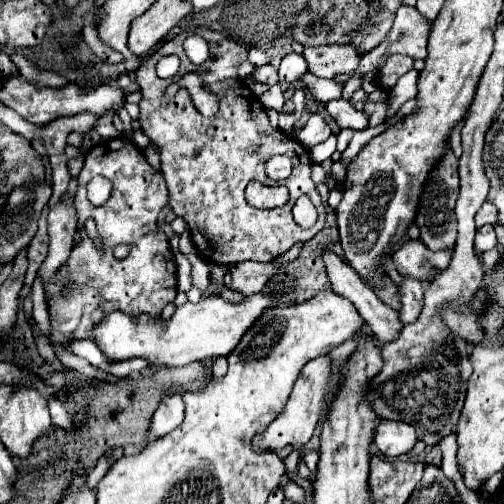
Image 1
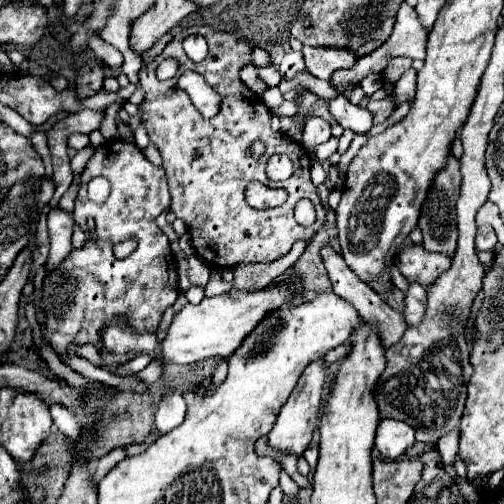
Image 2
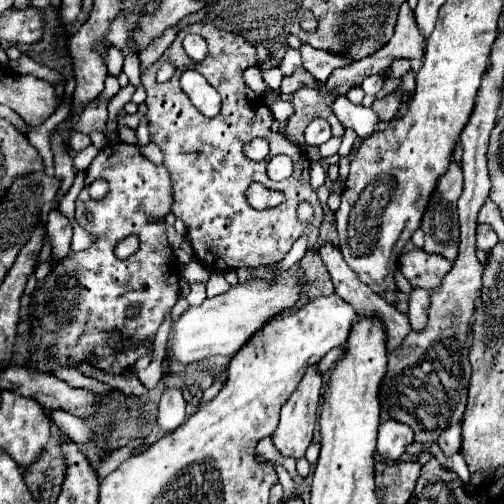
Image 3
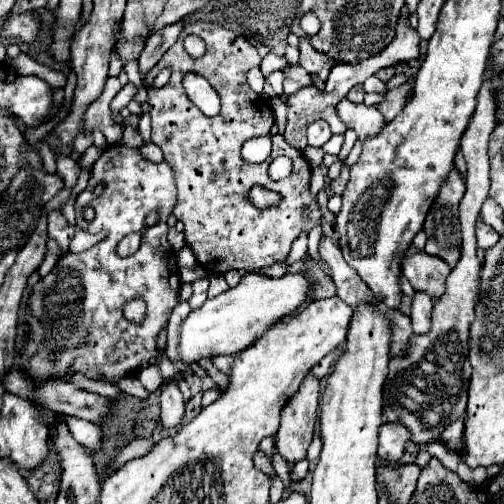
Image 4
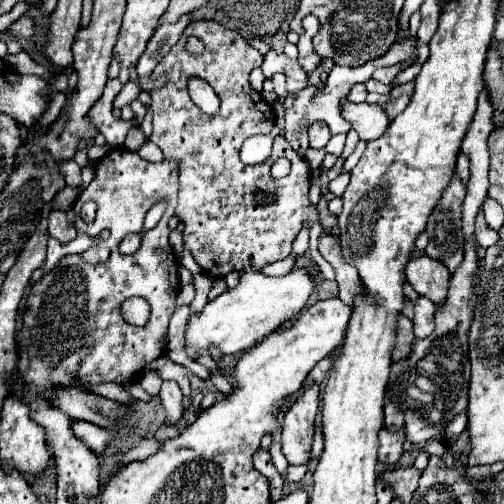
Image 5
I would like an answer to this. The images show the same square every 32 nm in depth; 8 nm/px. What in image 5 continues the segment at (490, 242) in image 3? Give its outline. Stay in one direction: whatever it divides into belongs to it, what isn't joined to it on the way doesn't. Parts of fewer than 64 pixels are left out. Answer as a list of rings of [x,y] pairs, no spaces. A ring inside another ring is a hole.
[[[480,210],[478,216],[476,216],[476,238],[478,238],[478,244],[480,244],[482,248],[490,248],[490,246],[496,244],[496,240],[498,240],[498,232],[492,230],[492,228],[486,224],[482,210]]]

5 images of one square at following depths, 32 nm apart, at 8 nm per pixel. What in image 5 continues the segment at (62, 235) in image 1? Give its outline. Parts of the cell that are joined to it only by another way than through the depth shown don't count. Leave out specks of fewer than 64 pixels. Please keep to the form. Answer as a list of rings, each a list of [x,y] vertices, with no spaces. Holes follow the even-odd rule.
[[[54,210],[48,218],[48,232],[52,238],[60,240],[60,242],[70,242],[76,238],[76,228],[70,224],[70,220],[66,218],[66,212],[62,210]]]

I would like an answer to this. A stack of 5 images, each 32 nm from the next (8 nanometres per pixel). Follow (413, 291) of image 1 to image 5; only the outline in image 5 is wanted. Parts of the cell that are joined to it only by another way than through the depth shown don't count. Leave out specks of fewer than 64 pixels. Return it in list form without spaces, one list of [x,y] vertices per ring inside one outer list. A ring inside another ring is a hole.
[[[420,296],[418,302],[416,302],[416,316],[414,316],[414,334],[416,334],[416,338],[424,338],[424,336],[432,334],[434,314],[436,314],[436,306],[428,298]]]

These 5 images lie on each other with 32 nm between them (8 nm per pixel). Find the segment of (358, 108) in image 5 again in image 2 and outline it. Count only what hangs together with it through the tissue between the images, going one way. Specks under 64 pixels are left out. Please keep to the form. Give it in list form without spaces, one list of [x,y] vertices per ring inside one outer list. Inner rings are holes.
[[[338,96],[336,100],[330,100],[330,112],[340,122],[342,128],[352,128],[358,134],[366,134],[372,128],[372,112],[368,108],[354,106],[346,96]]]

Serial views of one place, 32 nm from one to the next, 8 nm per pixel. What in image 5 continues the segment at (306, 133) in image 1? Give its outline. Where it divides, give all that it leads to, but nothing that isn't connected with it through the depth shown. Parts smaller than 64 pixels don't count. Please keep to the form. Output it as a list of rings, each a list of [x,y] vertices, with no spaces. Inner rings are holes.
[[[314,122],[310,126],[308,134],[310,134],[310,148],[324,148],[328,144],[330,136],[332,136],[328,126],[324,122]]]

